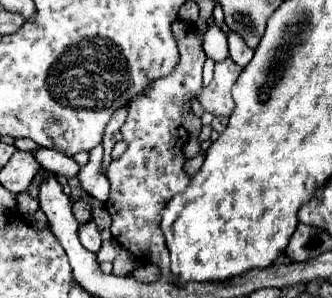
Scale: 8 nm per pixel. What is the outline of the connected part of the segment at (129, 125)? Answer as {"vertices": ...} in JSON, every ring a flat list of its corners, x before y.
{"vertices":[[176,20,172,24,174,38,178,42,180,60,172,74,150,82,140,96,132,98,128,104,128,118,120,128,122,140,128,144,126,152,108,166,110,180,110,198,106,208,112,216,112,236,114,240,130,250,136,260,156,264,160,276,168,282,176,282,176,276,170,272,168,248,160,230,160,214,166,208,168,200,186,190,192,176,184,172,183,148,189,134,182,125,182,102,194,98,202,88,202,64,206,54,202,44,194,36,194,24]]}

